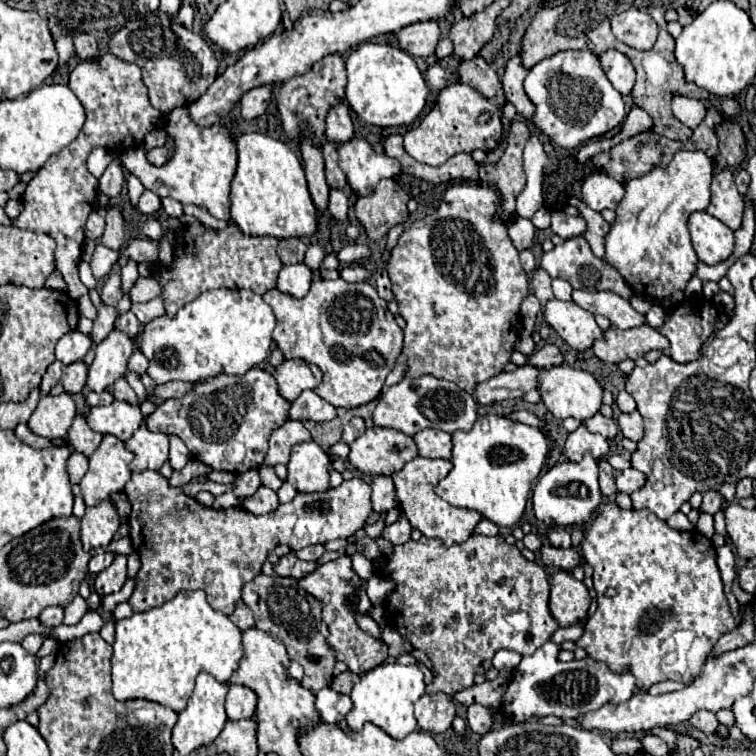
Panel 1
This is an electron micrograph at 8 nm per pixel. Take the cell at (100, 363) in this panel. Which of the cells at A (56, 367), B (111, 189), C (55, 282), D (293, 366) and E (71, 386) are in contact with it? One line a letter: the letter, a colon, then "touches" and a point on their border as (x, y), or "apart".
A: apart
B: apart
C: apart
D: apart
E: touches (86, 379)

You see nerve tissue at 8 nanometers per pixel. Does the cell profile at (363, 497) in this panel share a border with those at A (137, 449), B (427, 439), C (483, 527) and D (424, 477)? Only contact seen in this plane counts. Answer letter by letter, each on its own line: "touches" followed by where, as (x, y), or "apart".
A: touches (144, 469)
B: apart
C: apart
D: apart

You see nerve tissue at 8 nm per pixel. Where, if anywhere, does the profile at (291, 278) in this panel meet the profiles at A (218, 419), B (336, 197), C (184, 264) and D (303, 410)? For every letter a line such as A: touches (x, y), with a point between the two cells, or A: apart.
A: apart
B: apart
C: touches (277, 276)
D: apart

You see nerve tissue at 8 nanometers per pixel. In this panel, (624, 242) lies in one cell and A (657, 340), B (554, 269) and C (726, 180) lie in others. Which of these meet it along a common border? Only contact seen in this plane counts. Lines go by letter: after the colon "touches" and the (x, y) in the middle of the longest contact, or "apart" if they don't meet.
A: apart
B: touches (619, 275)
C: touches (710, 191)

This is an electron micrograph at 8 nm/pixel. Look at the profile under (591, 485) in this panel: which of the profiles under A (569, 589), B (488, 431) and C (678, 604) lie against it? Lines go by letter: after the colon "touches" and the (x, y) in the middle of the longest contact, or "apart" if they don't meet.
A: apart
B: touches (532, 486)
C: touches (596, 512)

